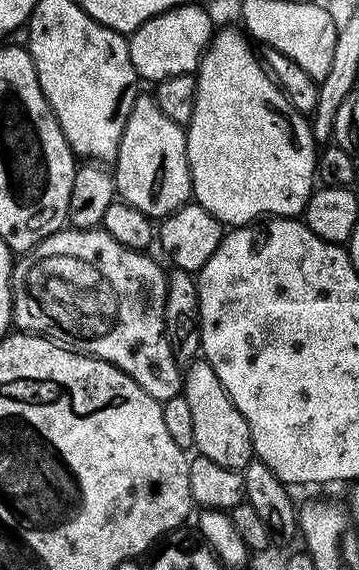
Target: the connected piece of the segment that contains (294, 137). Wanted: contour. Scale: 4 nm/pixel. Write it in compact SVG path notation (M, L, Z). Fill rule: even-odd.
M240 27L225 28L214 31L209 47L201 55L201 65L195 73L197 89L195 90L195 114L191 114L191 122L185 128L187 142L187 162L193 183L192 199L203 206L203 210L211 213L222 226L249 226L258 218L297 218L304 213L305 204L315 191L315 177L317 175L317 154L319 145L313 139L313 131L309 128L309 120L301 115L299 110L289 101L288 94L277 85L268 68L253 53L254 45L250 37Z

